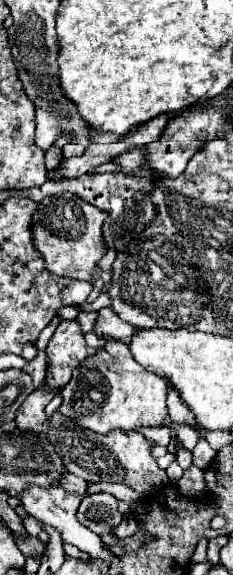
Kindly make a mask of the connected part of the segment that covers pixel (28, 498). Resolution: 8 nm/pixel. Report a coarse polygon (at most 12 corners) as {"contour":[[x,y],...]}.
{"contour":[[28,485],[18,497],[30,517],[56,527],[90,557],[114,557],[78,523],[78,493]]}

